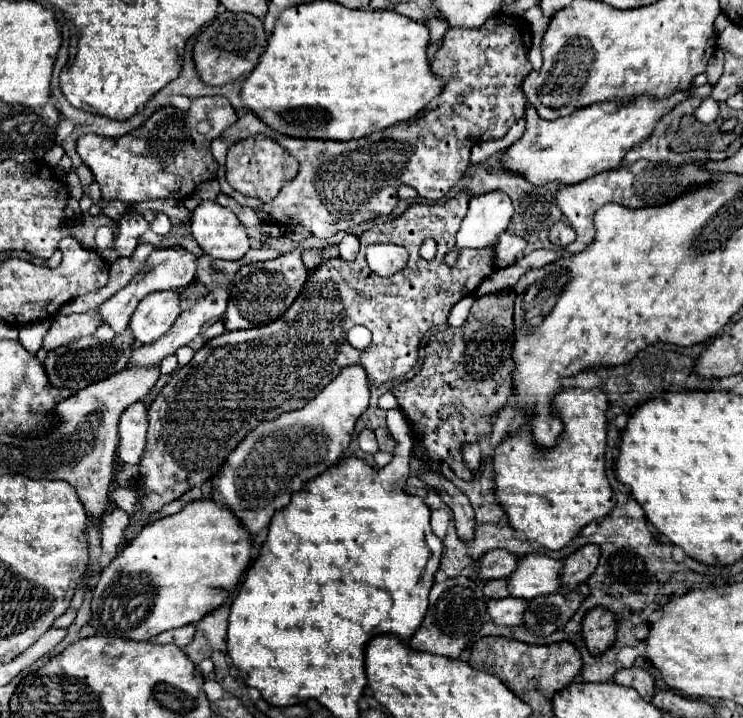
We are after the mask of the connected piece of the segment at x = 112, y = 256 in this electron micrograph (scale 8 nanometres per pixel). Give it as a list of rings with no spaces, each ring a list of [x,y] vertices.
[[[101,226],[97,230],[97,234],[95,234],[95,246],[97,246],[99,254],[105,256],[105,260],[109,264],[113,264],[119,258],[119,254],[113,252],[113,230],[109,226]]]

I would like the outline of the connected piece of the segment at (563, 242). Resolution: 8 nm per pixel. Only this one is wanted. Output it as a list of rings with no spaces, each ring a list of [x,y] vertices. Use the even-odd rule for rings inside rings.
[[[557,222],[551,232],[549,232],[549,240],[555,244],[555,246],[567,246],[575,240],[575,232],[573,228],[567,224],[567,222]]]

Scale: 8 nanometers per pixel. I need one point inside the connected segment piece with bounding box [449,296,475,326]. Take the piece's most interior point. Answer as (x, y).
(458, 315)

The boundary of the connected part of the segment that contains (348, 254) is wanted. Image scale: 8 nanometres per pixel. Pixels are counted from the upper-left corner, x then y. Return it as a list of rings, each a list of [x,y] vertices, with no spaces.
[[[345,234],[345,238],[339,242],[341,258],[351,262],[351,260],[355,260],[357,252],[359,252],[359,238],[355,234]]]

